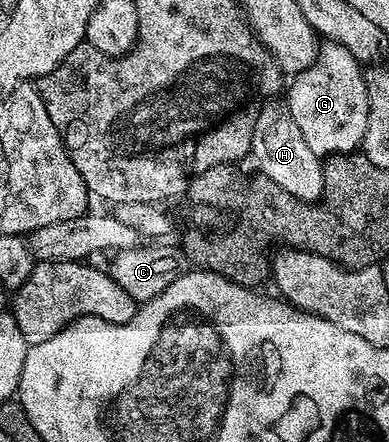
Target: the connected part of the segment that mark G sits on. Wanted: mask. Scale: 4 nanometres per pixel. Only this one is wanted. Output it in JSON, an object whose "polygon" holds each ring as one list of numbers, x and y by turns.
{"polygon":[[326,41,317,51,317,59,302,74,296,75,293,82,288,83,289,103,287,109,289,115,299,124,299,132,303,132,303,140,311,147,311,152,318,156,332,156,335,154,352,154,361,146,363,136,367,132,367,112,369,111,369,97,367,96,367,84,365,83,366,71,362,63,347,52,339,44]]}

